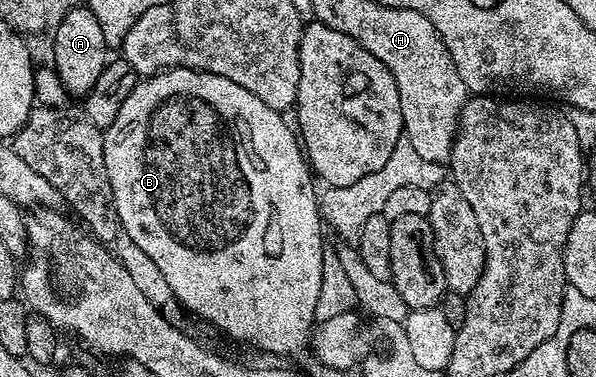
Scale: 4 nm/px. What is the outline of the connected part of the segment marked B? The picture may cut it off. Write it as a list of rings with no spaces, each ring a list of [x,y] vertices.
[[[166,69],[164,73],[155,73],[152,77],[138,80],[137,86],[123,99],[123,107],[119,107],[119,115],[103,131],[103,163],[107,167],[107,179],[111,179],[111,191],[115,199],[117,208],[117,218],[121,221],[121,229],[137,244],[137,249],[145,253],[145,257],[161,272],[161,277],[165,280],[165,285],[177,296],[177,301],[185,309],[190,309],[197,317],[202,317],[209,325],[214,325],[221,333],[226,333],[233,341],[242,341],[245,345],[254,345],[257,349],[262,349],[265,353],[274,353],[281,357],[284,353],[301,353],[307,349],[307,338],[314,328],[317,316],[315,315],[315,303],[319,303],[319,287],[323,283],[323,251],[326,246],[321,242],[321,229],[323,230],[323,218],[319,208],[318,190],[313,190],[313,185],[308,181],[311,178],[311,166],[303,152],[303,146],[295,132],[294,126],[284,121],[282,114],[278,110],[267,107],[259,95],[251,95],[247,87],[239,87],[239,83],[231,83],[231,79],[223,79],[223,75],[211,75],[198,69]]]

